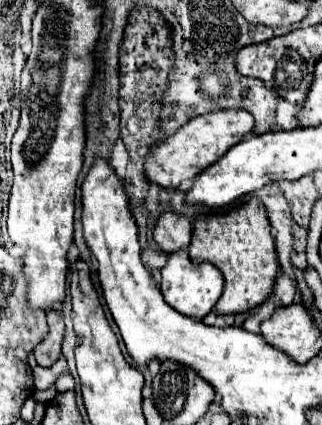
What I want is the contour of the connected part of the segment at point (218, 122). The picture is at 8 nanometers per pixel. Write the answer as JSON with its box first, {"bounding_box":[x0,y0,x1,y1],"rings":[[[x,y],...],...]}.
{"bounding_box":[145,110,253,190],"rings":[[[215,110],[209,114],[201,114],[181,126],[173,136],[157,142],[145,158],[145,174],[147,180],[159,184],[165,190],[179,188],[185,180],[195,178],[205,166],[211,166],[245,134],[253,132],[253,116],[245,110]]]}

